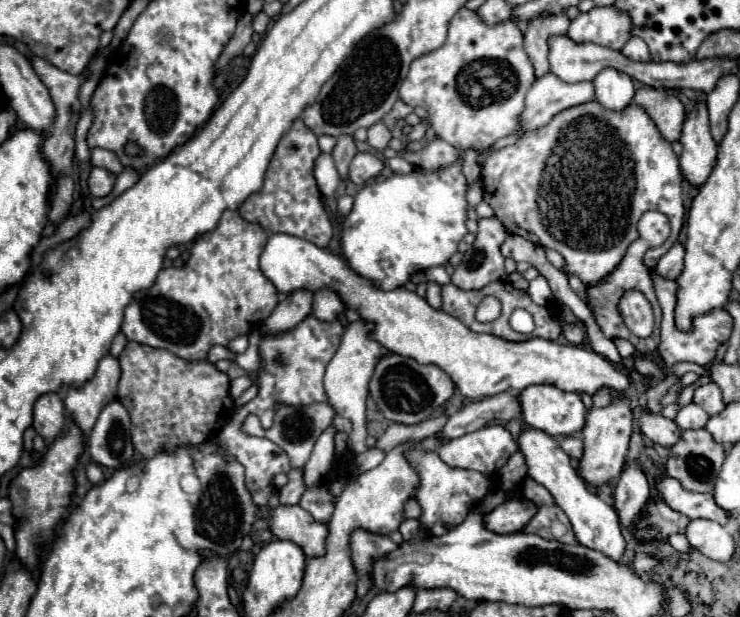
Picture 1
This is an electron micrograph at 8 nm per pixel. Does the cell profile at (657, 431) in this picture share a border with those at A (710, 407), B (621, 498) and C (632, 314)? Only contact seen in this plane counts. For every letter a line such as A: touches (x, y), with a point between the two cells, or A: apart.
A: apart
B: apart
C: apart

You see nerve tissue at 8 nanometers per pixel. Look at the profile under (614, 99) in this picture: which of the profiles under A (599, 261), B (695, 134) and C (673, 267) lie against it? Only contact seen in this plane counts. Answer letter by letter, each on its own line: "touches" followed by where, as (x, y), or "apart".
A: touches (609, 109)
B: apart
C: apart

